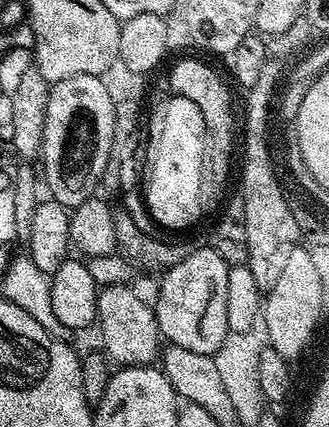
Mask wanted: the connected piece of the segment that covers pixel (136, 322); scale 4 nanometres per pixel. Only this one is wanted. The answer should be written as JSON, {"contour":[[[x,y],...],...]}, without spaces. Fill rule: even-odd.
{"contour":[[[128,283],[106,284],[97,293],[96,323],[101,324],[101,340],[105,343],[103,352],[117,366],[149,366],[162,351],[163,337],[150,301],[141,300],[140,294],[132,292],[129,287]]]}

